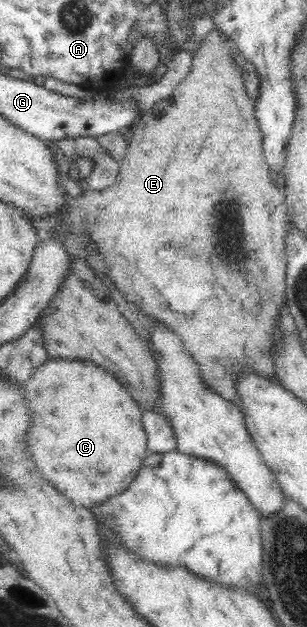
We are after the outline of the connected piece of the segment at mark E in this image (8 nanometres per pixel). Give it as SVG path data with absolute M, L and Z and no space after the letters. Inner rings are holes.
M214 25L214 29L210 29L206 35L204 35L203 39L200 39L200 43L196 45L196 49L192 53L192 61L190 71L188 71L188 75L176 86L176 89L172 92L172 95L162 100L158 105L154 106L149 112L142 113L143 116L141 120L132 127L131 133L127 136L128 141L128 150L126 153L126 157L122 161L122 165L120 165L120 172L118 175L118 179L116 182L108 189L104 189L103 191L95 191L90 190L88 192L84 192L80 197L80 201L78 201L78 205L76 205L76 198L68 199L65 203L68 203L68 207L66 207L66 212L64 213L64 217L62 217L62 227L61 227L61 237L63 237L63 248L66 251L66 254L71 258L82 258L84 259L84 253L86 253L86 246L88 243L96 243L98 246L98 251L104 255L105 262L108 265L109 274L112 276L112 281L114 285L118 288L118 291L121 291L126 296L128 303L134 303L134 307L140 311L140 313L149 319L155 319L155 321L159 321L159 323L165 323L168 327L172 328L176 335L181 337L183 341L184 347L186 351L192 356L192 359L198 364L198 367L201 371L201 378L208 387L211 387L214 391L218 392L218 395L221 395L224 399L235 403L237 406L240 405L240 398L238 398L238 394L236 393L236 388L234 388L234 377L237 377L236 367L243 367L245 370L250 370L253 373L258 375L266 375L269 379L275 379L276 374L274 374L274 364L272 364L272 347L274 347L274 343L276 343L276 319L278 319L278 311L280 311L280 307L285 305L285 263L286 258L284 255L284 235L287 233L287 225L289 223L289 208L285 199L285 195L280 193L278 189L275 187L273 183L273 179L271 178L271 174L269 173L269 167L267 166L267 162L264 157L263 150L263 132L259 128L259 123L257 117L255 116L255 100L253 100L248 94L244 83L243 78L243 69L236 63L235 57L233 57L233 51L236 50L233 41L231 41L230 37L227 37L225 33L222 33L219 28Z

